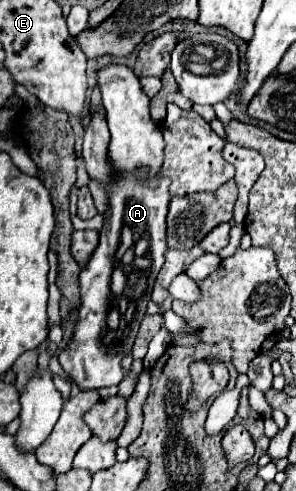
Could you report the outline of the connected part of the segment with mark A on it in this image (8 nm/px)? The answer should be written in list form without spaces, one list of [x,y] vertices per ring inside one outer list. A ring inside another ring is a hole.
[[[107,66],[99,72],[99,86],[101,86],[101,96],[103,96],[103,108],[105,108],[105,118],[107,126],[111,132],[111,142],[107,148],[107,160],[111,164],[111,182],[107,182],[105,192],[109,198],[109,208],[103,214],[105,222],[103,228],[99,230],[99,244],[95,252],[91,254],[89,262],[81,268],[79,272],[79,308],[77,308],[77,322],[73,336],[69,344],[59,350],[57,360],[65,374],[69,376],[71,382],[77,384],[79,390],[97,390],[103,386],[117,386],[125,376],[121,368],[121,360],[131,354],[133,342],[139,332],[139,324],[147,312],[147,304],[151,300],[153,284],[155,278],[165,262],[165,252],[167,252],[167,206],[169,206],[169,178],[157,178],[161,164],[163,164],[163,134],[157,128],[157,124],[151,120],[149,114],[149,98],[141,90],[140,79],[129,70],[127,66]],[[137,168],[147,168],[145,180],[135,176]],[[115,258],[121,258],[123,262],[123,274],[125,274],[125,288],[117,298],[111,298],[111,274],[115,268]]]

